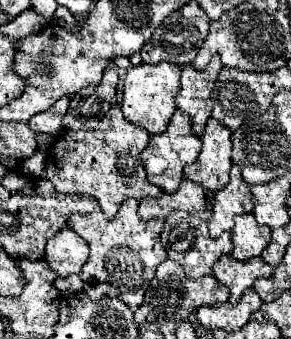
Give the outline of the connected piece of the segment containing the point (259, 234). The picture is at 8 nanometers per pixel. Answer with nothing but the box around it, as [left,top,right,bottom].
[231,213,271,261]

